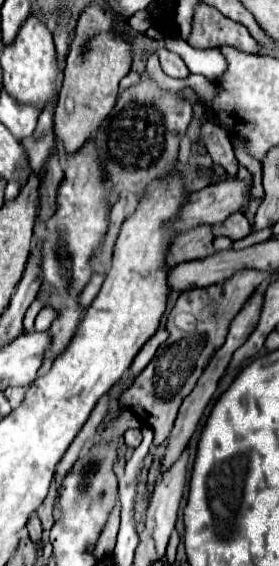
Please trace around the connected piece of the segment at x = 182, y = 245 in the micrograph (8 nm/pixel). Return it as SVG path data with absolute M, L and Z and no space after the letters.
M201 225L193 229L193 233L183 233L181 237L173 237L173 243L167 249L165 265L173 267L183 261L195 261L195 259L205 259L213 255L213 233L211 225Z

